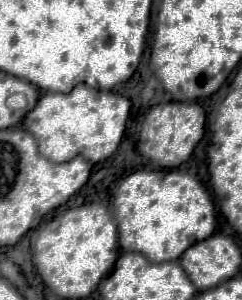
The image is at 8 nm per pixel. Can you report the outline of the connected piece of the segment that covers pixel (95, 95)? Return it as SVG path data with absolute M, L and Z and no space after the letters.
M77 85L71 93L43 93L37 105L23 117L23 127L37 139L39 153L53 163L65 163L77 155L99 163L117 151L129 109L131 103L123 95Z

